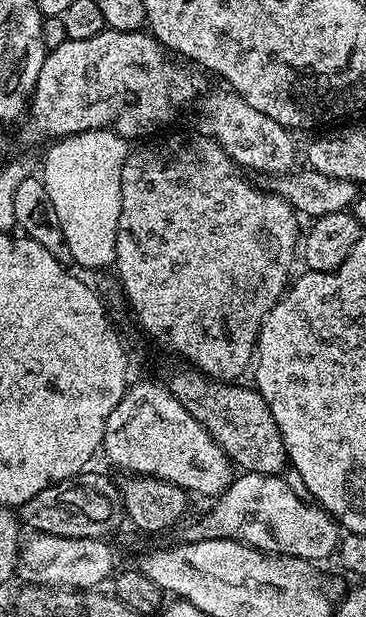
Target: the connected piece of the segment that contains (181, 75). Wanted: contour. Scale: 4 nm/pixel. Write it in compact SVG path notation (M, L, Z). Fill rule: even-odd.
M104 29L98 36L90 36L90 40L74 40L67 39L60 47L47 51L42 64L42 72L38 72L38 80L36 81L35 91L30 99L30 115L32 114L32 130L36 134L41 134L47 140L59 140L69 138L71 134L81 134L82 132L90 132L91 130L106 130L116 122L115 129L122 132L123 137L128 140L132 138L143 139L145 136L152 136L157 133L163 122L168 122L176 114L179 106L184 106L196 94L196 78L187 70L187 65L181 64L175 57L170 56L169 51L165 50L151 33L141 32L140 30L110 30Z

